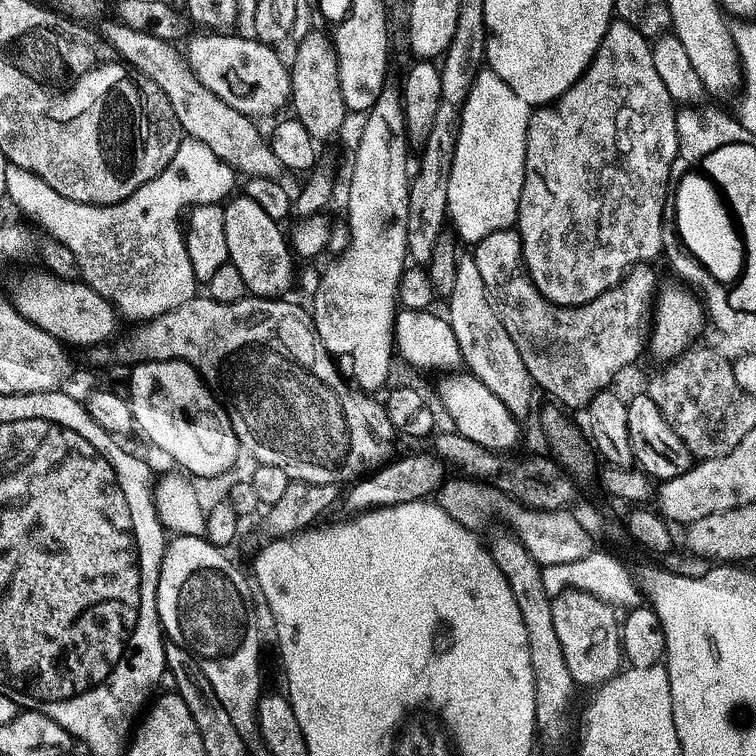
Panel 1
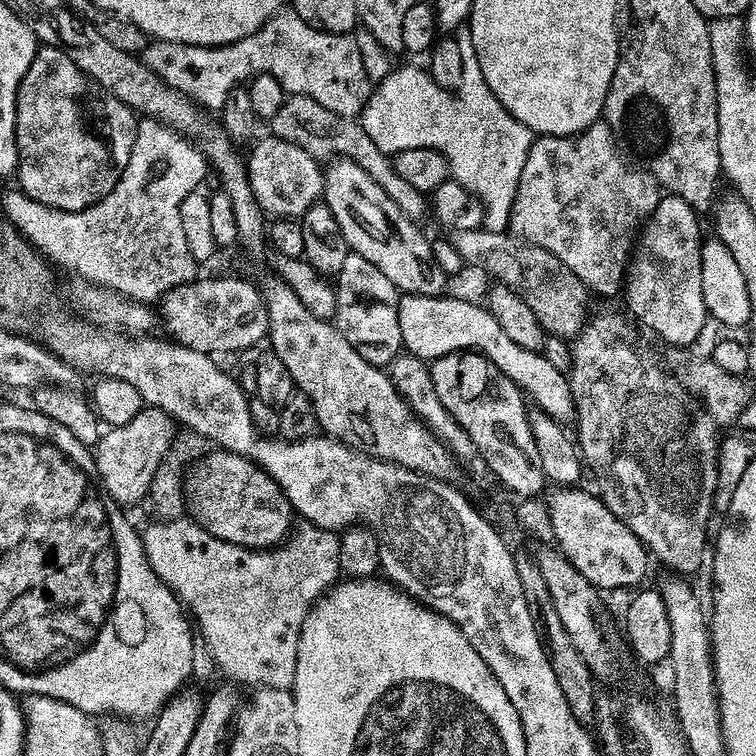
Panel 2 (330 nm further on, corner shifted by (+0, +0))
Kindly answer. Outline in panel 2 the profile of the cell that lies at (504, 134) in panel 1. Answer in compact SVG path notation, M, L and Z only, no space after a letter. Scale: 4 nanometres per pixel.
M464 30L458 36L460 45L462 46L462 58L464 59L465 71L462 73L462 86L457 88L455 92L448 92L442 86L438 86L438 82L434 82L434 78L423 67L420 68L400 68L392 70L385 80L375 85L372 96L368 100L362 113L362 125L366 130L366 134L374 140L376 146L385 154L395 154L405 152L406 150L418 150L419 148L433 148L435 152L441 152L448 160L448 170L451 179L464 187L469 196L477 196L480 203L492 208L496 212L507 213L512 207L512 201L516 199L516 189L520 187L520 179L522 178L522 170L526 166L526 158L530 154L534 143L534 133L526 126L522 126L522 122L518 122L511 114L504 109L502 102L498 102L498 98L494 94L494 90L490 90L490 86L486 82L486 74L482 74L482 66L476 57L474 50L474 42L472 41L471 31Z

